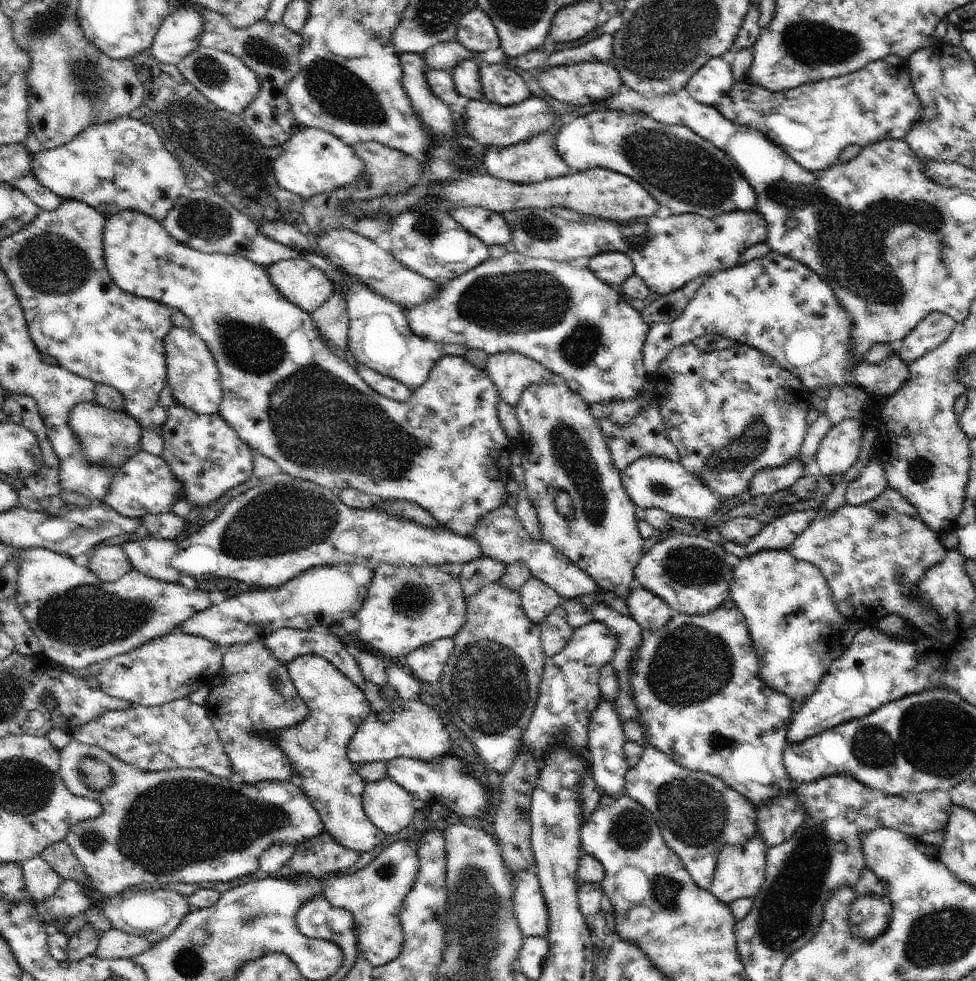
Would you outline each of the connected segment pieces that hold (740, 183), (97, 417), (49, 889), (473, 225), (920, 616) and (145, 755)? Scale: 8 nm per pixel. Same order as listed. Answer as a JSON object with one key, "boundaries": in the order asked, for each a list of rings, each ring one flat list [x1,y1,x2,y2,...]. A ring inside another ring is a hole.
{"boundaries":[[[620,110,588,113,566,121,554,150,578,171,602,167,629,176,674,215,694,213,718,220,728,212,754,212,758,208,754,189,724,151,686,125,662,124,654,118,630,116]],[[95,401,77,404,68,414,68,426,76,434,76,440,82,444,84,460,92,466,116,466,122,468,134,454,142,451,142,429,134,418,124,410,110,410]],[[41,855,26,859,20,866,26,880,26,890,34,901,44,902,52,898,58,886,64,884,65,879]],[[460,207,448,212,454,222,458,222,464,230,480,238,488,246,509,246,512,230,504,216,500,213,478,207]],[[888,487,870,502,858,506,845,504,826,517,821,515,814,519,787,549,794,558,813,564,820,570,832,592,830,598,834,600,834,606,850,623,858,622,863,626,871,626,888,614,898,614,910,623,918,625,930,638,936,638,946,628,942,624,942,618,936,610,932,610,928,604,922,604,912,594,922,575,932,566,940,564,948,552,941,542,940,535,928,528,928,524,918,516,916,508,908,500,897,490]],[[188,697,160,706,134,705,128,710,106,711,100,718,80,726,70,736,76,742,105,749,118,760,136,766,142,772,186,768,204,770,218,778,230,778,233,773,218,731,206,714,206,708,188,700]]]}

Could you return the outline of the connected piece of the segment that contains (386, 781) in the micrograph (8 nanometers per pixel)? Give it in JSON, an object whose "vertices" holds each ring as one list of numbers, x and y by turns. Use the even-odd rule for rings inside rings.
{"vertices":[[388,776,367,783,362,800,370,822,388,836,406,828,417,807,413,796]]}

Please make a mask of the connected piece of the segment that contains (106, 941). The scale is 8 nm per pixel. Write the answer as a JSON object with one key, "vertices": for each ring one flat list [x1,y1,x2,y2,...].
{"vertices":[[112,927,99,936,99,946,94,956,102,960,130,960,148,951,151,946,152,942,148,938,128,934]]}

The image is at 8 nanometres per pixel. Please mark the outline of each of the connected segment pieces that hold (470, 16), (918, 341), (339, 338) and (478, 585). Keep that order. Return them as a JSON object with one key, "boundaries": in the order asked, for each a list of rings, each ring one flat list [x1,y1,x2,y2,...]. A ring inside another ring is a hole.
{"boundaries":[[[477,7,462,17,455,40,458,40,464,48,478,54,501,47,494,23,482,9]],[[932,311,906,338,897,343,896,356,908,366,914,364,944,344,950,338,956,323,948,314]],[[333,292,319,309,310,314,310,318,324,338,328,338,336,348,350,352,349,312,342,292]],[[482,557,463,565,460,586,466,599,478,594,488,584,499,581,506,574,506,565,492,557]]]}

